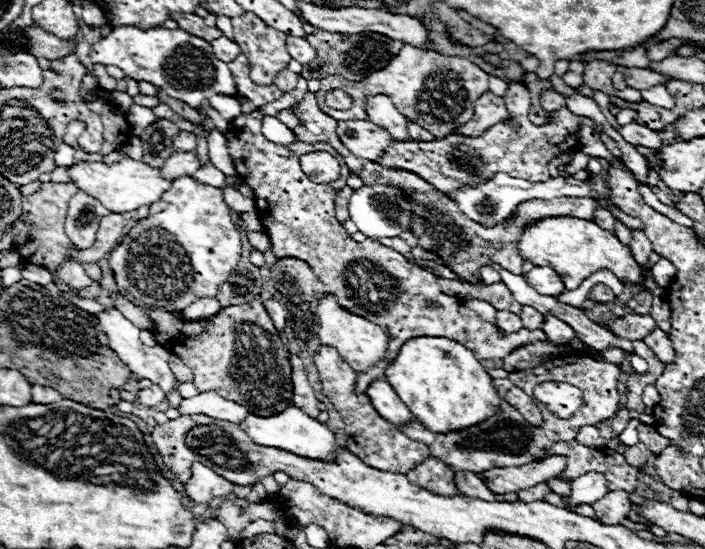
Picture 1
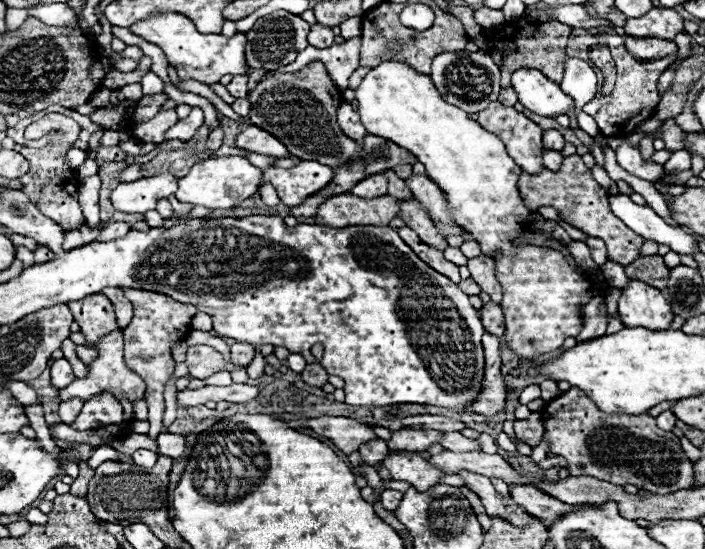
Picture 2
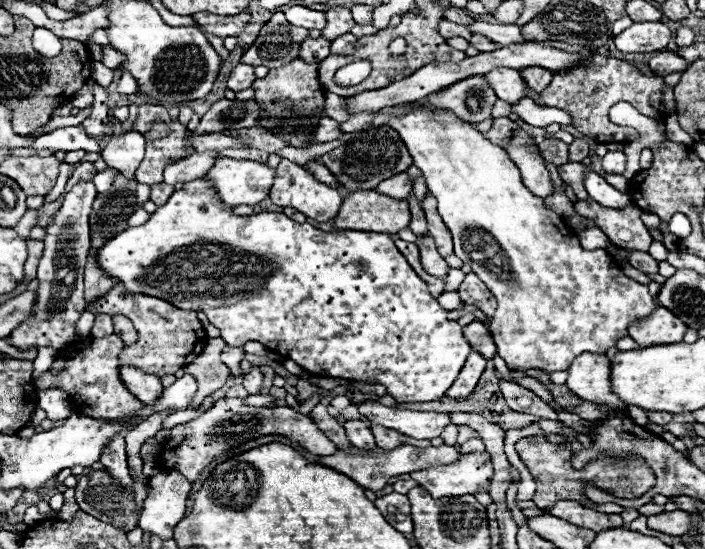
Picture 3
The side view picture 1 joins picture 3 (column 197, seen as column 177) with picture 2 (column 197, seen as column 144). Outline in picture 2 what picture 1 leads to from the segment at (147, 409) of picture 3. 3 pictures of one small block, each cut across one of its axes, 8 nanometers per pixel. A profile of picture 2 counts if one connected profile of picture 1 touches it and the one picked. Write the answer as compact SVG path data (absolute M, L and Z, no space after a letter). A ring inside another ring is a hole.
M190 346L186 354L186 364L188 364L190 376L198 380L210 378L212 374L222 370L228 370L228 372L232 370L232 364L226 362L224 356L210 346Z

